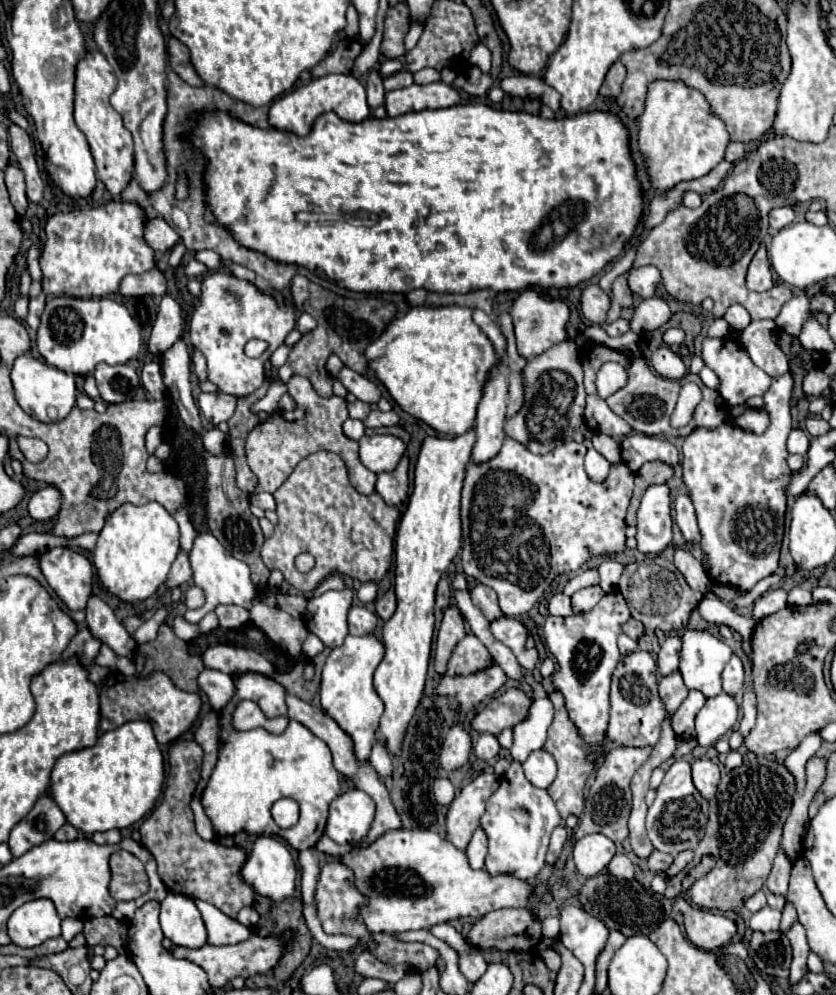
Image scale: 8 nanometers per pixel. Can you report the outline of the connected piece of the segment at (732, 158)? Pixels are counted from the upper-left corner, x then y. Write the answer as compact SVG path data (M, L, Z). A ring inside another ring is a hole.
M729 142L727 152L725 152L725 160L729 162L739 162L745 156L745 148L741 142Z

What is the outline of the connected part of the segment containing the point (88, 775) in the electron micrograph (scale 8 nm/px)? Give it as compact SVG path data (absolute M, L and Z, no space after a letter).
M131 720L123 726L103 732L95 746L63 754L51 772L51 796L63 810L67 822L85 834L127 828L141 820L157 802L165 780L161 748L153 736L153 728L145 720Z

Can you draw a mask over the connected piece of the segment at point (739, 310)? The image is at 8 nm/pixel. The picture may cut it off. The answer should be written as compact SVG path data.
M733 304L723 318L729 322L729 326L733 330L743 330L743 328L747 328L751 324L751 316L741 304Z

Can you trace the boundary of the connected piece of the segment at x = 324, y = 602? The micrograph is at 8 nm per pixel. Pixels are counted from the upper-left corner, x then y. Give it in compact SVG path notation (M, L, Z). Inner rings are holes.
M347 588L341 592L329 590L321 596L315 596L307 602L307 610L303 616L305 626L325 646L337 648L349 634L347 612L351 606L353 606L353 592Z

